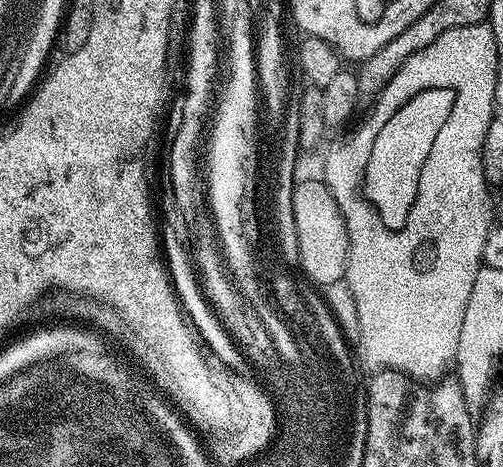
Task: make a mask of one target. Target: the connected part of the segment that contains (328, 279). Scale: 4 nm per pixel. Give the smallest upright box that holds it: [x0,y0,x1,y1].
[292,177,350,288]

